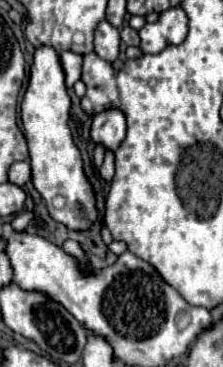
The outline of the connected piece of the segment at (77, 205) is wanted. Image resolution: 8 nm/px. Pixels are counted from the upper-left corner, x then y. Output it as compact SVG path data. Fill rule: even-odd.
M41 46L35 52L33 68L29 74L29 86L20 104L23 134L29 146L29 158L33 168L33 186L47 204L49 216L69 230L89 230L99 220L97 200L91 182L83 172L83 160L79 148L73 142L69 130L69 108L71 100L65 88L65 74L59 64L59 54L53 48ZM63 196L63 208L53 206L53 198Z

